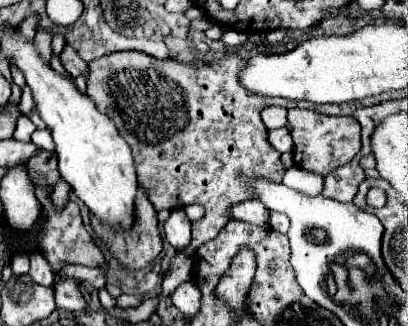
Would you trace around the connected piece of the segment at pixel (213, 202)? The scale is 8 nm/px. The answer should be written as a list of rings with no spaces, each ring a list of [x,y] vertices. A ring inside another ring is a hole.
[[[123,50],[123,52],[113,52],[113,54],[107,54],[103,58],[97,58],[93,62],[89,62],[89,78],[87,78],[87,94],[91,96],[93,102],[97,102],[97,108],[101,108],[111,120],[113,124],[117,126],[119,134],[127,140],[127,144],[131,146],[133,150],[133,158],[135,158],[135,164],[137,164],[137,178],[139,178],[139,186],[145,190],[147,198],[151,200],[156,211],[161,210],[174,210],[177,208],[186,207],[189,204],[201,204],[205,206],[207,214],[205,214],[205,240],[191,240],[189,246],[181,248],[179,252],[183,252],[185,256],[193,256],[197,252],[197,248],[209,240],[213,240],[221,228],[231,220],[231,208],[239,202],[245,202],[245,200],[251,200],[255,198],[253,190],[251,190],[251,182],[257,180],[257,178],[265,178],[265,180],[271,180],[271,182],[281,182],[283,174],[285,174],[285,166],[281,162],[281,154],[273,150],[273,146],[269,146],[267,142],[267,128],[261,120],[261,110],[265,106],[283,106],[285,104],[297,104],[297,108],[311,108],[311,110],[317,110],[321,114],[327,114],[327,116],[347,116],[347,114],[353,114],[357,108],[363,108],[363,106],[373,106],[373,104],[379,104],[381,102],[381,94],[379,96],[373,96],[373,98],[363,98],[363,100],[357,100],[357,102],[347,102],[347,104],[311,104],[311,102],[289,102],[285,98],[253,98],[253,94],[245,94],[245,90],[241,90],[241,86],[237,86],[237,66],[241,66],[241,56],[239,54],[227,54],[225,58],[219,58],[207,66],[193,66],[193,64],[187,64],[187,62],[179,62],[175,58],[167,58],[167,60],[157,60],[149,54],[143,54],[143,52],[133,52],[133,50]]]

